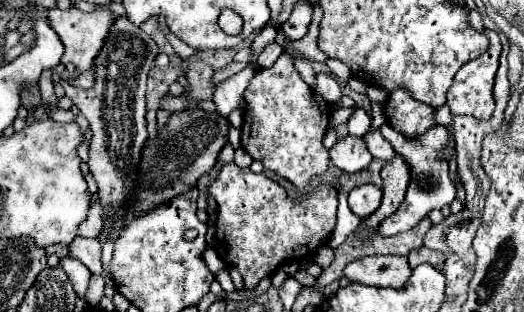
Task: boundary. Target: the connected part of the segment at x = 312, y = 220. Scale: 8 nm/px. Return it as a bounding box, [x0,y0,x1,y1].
[208,162,338,290]

